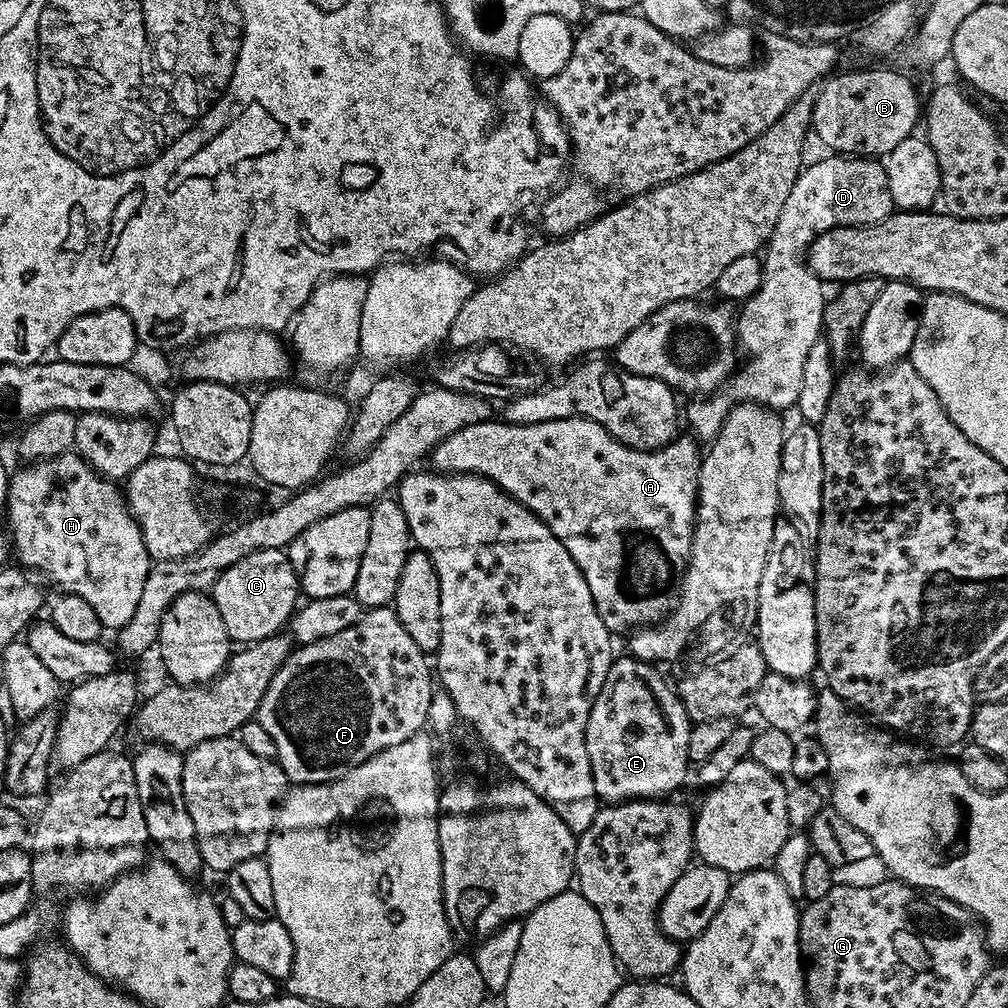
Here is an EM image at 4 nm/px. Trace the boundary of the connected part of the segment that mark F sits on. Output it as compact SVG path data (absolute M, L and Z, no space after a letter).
M395 607L370 608L354 626L330 634L330 638L293 647L286 662L270 678L255 719L274 738L276 760L293 785L328 784L382 750L419 737L420 727L428 724L432 684L434 688L433 665L398 622Z

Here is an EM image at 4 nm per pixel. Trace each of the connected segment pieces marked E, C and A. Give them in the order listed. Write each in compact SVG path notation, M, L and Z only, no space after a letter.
M631 654L613 659L610 670L606 674L606 682L602 682L602 690L598 698L594 698L594 706L588 715L586 722L586 754L590 758L590 770L594 778L594 790L597 797L604 802L623 802L625 800L650 800L653 798L668 798L684 784L684 779L690 776L690 761L688 758L688 747L690 746L690 730L693 723L689 720L686 710L682 706L677 689L668 685L668 680L659 672L655 663L646 660L637 660Z
M283 548L274 550L258 550L242 562L234 562L230 570L218 578L218 582L210 589L212 600L218 606L218 614L222 614L222 622L226 622L229 640L240 646L247 646L267 636L277 635L292 619L292 613L298 607L298 581L292 563L288 561L288 553Z
M584 417L537 424L509 424L493 418L450 434L431 452L430 461L438 472L471 472L493 480L543 520L582 570L602 622L609 632L619 634L661 623L678 599L674 585L683 581L692 553L702 459L701 445L688 436L677 435L656 451L640 451L620 444L602 425Z

